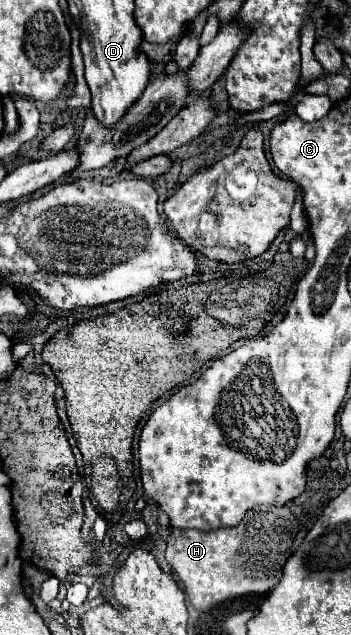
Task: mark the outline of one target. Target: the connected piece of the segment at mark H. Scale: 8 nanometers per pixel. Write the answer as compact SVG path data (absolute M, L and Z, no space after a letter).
M257 505L257 509L249 509L241 525L235 527L215 531L173 529L167 541L165 557L183 581L191 605L205 611L211 605L235 595L263 595L273 589L275 583L281 579L281 569L285 561L293 553L293 539L297 535L297 527L299 521L287 505Z

